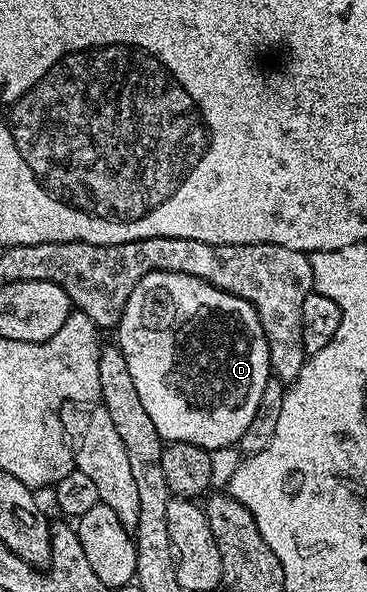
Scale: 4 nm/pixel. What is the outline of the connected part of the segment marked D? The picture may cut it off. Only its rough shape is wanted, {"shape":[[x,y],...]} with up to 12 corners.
{"shape":[[153,271],[116,328],[166,443],[218,453],[272,368],[248,301]]}

